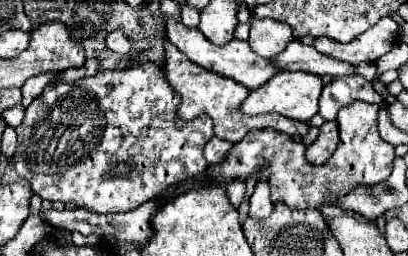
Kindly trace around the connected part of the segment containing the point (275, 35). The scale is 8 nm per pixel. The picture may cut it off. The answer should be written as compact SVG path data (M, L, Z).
M256 16L250 18L250 46L258 56L264 58L274 58L280 52L284 52L284 48L296 40L292 34L292 28L284 22L278 20L260 20Z

